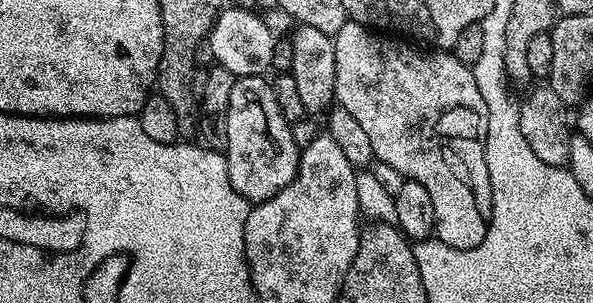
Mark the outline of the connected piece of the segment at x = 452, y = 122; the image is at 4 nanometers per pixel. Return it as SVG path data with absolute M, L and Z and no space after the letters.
M346 20L343 28L339 28L339 32L333 38L333 46L335 50L335 84L334 92L336 101L343 108L347 108L347 112L351 112L351 116L355 116L355 120L359 120L359 128L364 128L367 137L371 140L371 148L373 149L373 157L378 163L386 162L391 169L405 180L412 180L423 184L423 188L427 188L427 193L431 195L431 204L435 204L435 237L437 241L447 244L451 248L459 248L466 250L467 248L475 248L479 244L483 244L485 239L485 227L487 225L486 207L481 207L481 198L483 200L491 199L491 184L489 183L489 173L487 172L487 156L485 155L485 145L487 144L487 104L483 104L483 96L479 96L479 84L475 84L475 76L472 69L464 66L462 62L451 52L446 52L440 48L428 49L417 48L421 50L412 50L409 46L404 46L401 42L395 42L381 32L374 32L372 29L360 26L357 22Z

